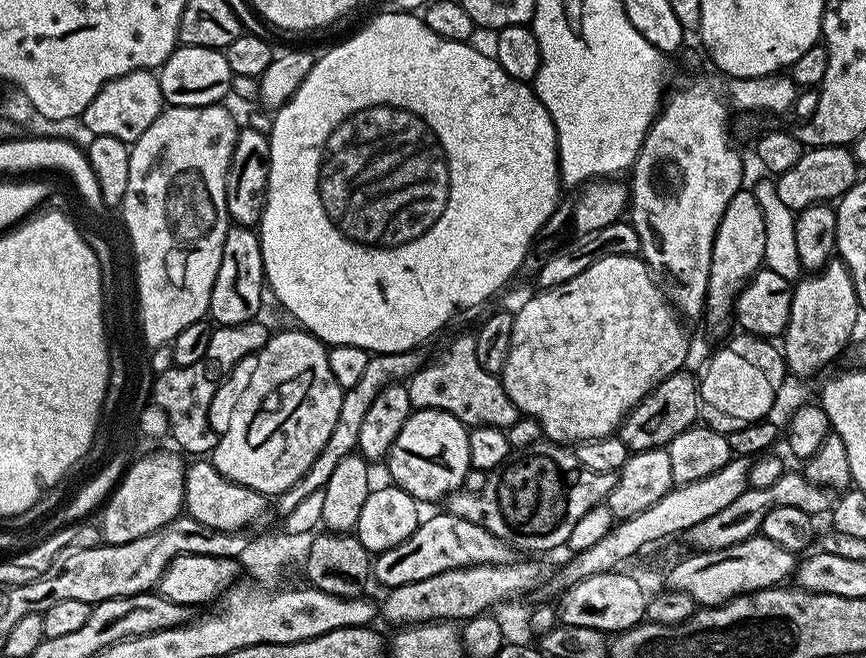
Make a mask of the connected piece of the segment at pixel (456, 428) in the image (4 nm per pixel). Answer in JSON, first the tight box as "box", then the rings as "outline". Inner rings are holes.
{"box":[386,408,473,502],"outline":[[[418,408],[411,412],[400,430],[398,436],[390,446],[386,457],[388,472],[392,475],[391,483],[397,488],[406,490],[417,502],[424,500],[440,500],[459,492],[464,487],[464,479],[468,471],[473,468],[470,462],[469,429],[454,414],[443,412],[437,408]]]}

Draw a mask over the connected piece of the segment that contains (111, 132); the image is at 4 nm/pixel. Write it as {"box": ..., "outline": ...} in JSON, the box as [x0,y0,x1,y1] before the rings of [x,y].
{"box":[82,70,165,142],"outline":[[[141,70],[106,81],[102,90],[98,90],[94,102],[86,106],[82,123],[89,128],[92,136],[109,136],[135,142],[142,134],[146,134],[146,126],[150,126],[150,122],[154,122],[154,118],[158,118],[165,107],[159,75],[152,70]]]}

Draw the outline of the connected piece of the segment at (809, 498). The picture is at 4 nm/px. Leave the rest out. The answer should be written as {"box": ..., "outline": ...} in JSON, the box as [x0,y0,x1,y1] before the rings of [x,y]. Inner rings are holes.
{"box":[686,470,834,552],"outline":[[[786,470],[782,474],[782,478],[778,478],[770,486],[761,488],[750,486],[742,494],[738,494],[738,498],[734,498],[734,502],[730,502],[730,506],[718,510],[718,514],[714,514],[712,518],[706,518],[704,522],[698,522],[696,526],[689,529],[686,539],[693,544],[691,546],[693,549],[702,552],[708,552],[711,548],[722,550],[726,546],[734,546],[738,542],[744,542],[746,538],[757,535],[766,514],[770,514],[770,510],[774,510],[778,506],[794,506],[798,510],[819,514],[819,512],[827,513],[833,503],[834,492],[829,485],[811,480],[804,476],[803,471]]]}

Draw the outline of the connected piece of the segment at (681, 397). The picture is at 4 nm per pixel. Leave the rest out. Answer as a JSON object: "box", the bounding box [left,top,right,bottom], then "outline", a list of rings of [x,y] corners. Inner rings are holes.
{"box":[618,370,701,453],"outline":[[[681,370],[658,382],[658,386],[650,390],[650,394],[646,394],[632,407],[632,411],[620,424],[618,435],[622,442],[626,442],[629,453],[662,448],[674,438],[678,438],[678,434],[693,427],[701,416],[700,385],[697,377],[691,376],[688,370]]]}

